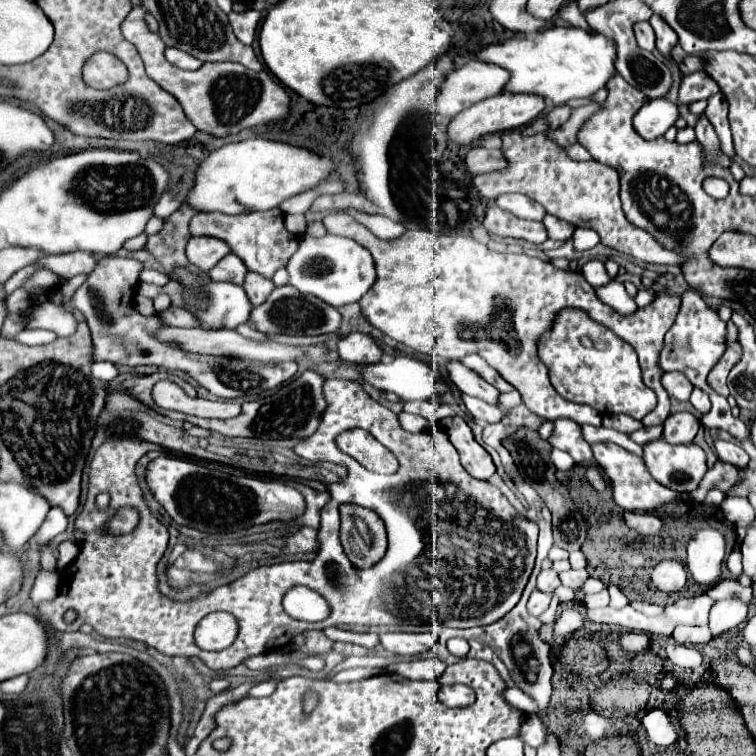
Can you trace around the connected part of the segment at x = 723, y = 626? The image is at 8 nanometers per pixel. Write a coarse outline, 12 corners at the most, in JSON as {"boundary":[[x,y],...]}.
{"boundary":[[721,600],[711,608],[717,638],[747,620],[747,604]]}

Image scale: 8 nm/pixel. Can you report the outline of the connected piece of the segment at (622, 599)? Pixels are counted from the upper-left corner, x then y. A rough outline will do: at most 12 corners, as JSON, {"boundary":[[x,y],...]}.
{"boundary":[[609,585],[609,606],[621,609],[630,603],[619,587]]}

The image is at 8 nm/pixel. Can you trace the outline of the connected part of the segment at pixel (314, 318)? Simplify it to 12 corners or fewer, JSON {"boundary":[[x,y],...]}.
{"boundary":[[291,286],[251,310],[265,336],[335,332],[341,314]]}

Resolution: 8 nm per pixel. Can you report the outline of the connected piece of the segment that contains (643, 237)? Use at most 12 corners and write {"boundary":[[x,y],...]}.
{"boundary":[[501,132],[507,166],[473,176],[483,198],[519,192],[601,244],[681,266],[627,222],[619,174],[573,164],[543,134]]}

